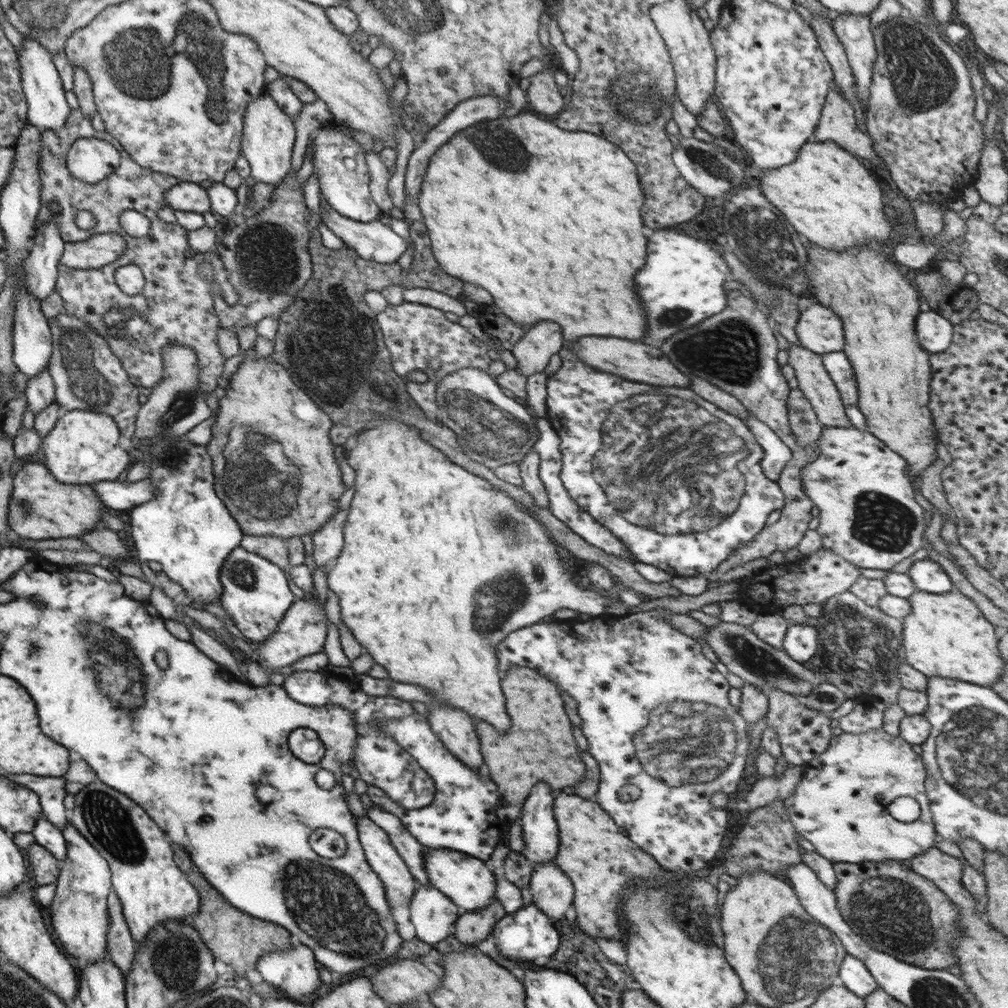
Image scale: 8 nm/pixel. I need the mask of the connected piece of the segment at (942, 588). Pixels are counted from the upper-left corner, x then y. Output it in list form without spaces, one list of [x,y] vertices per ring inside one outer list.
[[[930,559],[914,562],[908,569],[918,590],[932,594],[946,594],[955,590],[952,581],[942,567]]]

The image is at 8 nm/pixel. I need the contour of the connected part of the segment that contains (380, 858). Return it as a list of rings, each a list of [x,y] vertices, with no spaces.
[[[356,816],[356,829],[358,829],[359,841],[364,849],[366,860],[370,867],[372,867],[372,870],[380,877],[390,906],[402,904],[402,902],[408,903],[409,906],[416,893],[416,879],[409,871],[404,859],[397,853],[386,831],[382,830],[382,828],[367,816]]]

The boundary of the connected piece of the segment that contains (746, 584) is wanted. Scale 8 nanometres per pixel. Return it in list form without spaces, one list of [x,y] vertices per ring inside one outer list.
[[[823,546],[806,558],[770,566],[752,576],[736,580],[740,592],[738,600],[758,614],[776,615],[788,605],[822,605],[829,598],[848,591],[860,576],[860,568]]]

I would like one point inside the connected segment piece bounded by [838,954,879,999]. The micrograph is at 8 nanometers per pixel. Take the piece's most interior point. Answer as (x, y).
(855, 976)

